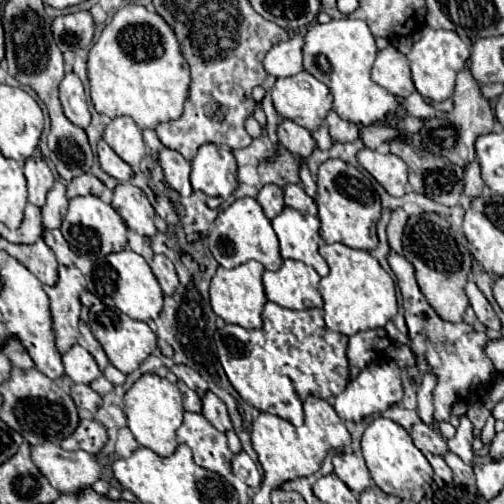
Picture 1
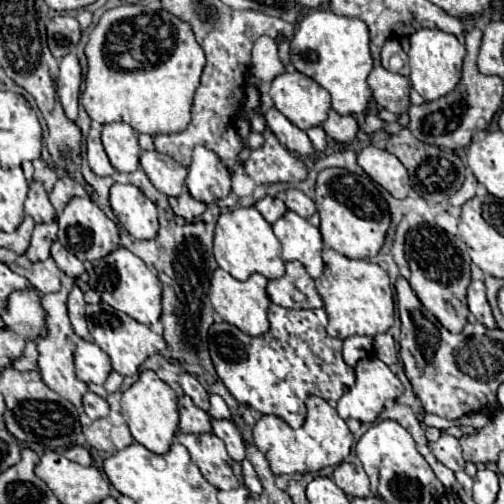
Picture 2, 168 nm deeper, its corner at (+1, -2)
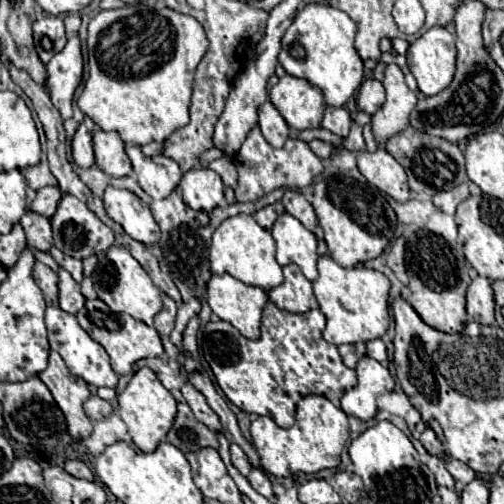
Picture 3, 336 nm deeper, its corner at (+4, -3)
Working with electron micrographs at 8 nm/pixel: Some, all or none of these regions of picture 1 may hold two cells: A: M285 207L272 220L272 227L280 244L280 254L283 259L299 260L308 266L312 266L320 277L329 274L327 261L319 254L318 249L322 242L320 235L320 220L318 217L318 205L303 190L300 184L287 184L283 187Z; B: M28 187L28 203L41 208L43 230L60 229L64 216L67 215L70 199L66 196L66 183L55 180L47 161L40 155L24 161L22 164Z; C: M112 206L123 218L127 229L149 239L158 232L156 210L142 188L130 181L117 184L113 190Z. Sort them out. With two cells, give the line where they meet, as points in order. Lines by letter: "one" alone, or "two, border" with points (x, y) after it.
A: two, border (285, 205), (294, 207), (304, 213), (317, 215)
B: two, border (55, 180), (46, 193), (45, 202), (41, 208)
C: one

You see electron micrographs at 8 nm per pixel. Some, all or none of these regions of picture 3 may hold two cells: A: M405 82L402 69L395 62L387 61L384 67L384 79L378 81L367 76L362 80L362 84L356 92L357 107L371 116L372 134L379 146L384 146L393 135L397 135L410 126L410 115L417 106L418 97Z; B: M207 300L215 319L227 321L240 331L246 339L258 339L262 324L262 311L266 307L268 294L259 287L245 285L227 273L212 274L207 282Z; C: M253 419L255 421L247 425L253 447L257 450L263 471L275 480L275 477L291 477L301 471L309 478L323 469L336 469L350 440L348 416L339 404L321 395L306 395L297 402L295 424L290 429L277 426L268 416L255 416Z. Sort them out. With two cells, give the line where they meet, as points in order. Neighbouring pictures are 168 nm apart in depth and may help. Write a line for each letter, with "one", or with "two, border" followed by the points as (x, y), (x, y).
A: two, border (382, 81), (385, 98), (372, 116)
B: one
C: one

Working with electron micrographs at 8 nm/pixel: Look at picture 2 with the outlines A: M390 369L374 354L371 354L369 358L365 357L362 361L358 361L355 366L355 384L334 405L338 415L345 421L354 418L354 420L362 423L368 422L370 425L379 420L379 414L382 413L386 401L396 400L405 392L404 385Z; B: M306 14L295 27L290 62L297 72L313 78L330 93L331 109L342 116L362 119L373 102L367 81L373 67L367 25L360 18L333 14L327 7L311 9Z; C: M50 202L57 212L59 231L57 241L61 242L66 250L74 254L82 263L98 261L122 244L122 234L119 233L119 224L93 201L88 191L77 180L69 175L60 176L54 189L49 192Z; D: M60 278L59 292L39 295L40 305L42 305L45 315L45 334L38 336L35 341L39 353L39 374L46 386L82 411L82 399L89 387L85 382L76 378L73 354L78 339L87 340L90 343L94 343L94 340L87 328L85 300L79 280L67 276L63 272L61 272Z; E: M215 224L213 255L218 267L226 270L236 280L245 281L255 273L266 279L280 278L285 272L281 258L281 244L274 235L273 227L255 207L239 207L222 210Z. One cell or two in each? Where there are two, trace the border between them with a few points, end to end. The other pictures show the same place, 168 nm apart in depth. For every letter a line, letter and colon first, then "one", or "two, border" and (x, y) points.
A: one
B: one
C: two, border (89, 196), (75, 196), (57, 215)
D: two, border (78, 284), (69, 292), (66, 308), (70, 325), (79, 338)
E: one

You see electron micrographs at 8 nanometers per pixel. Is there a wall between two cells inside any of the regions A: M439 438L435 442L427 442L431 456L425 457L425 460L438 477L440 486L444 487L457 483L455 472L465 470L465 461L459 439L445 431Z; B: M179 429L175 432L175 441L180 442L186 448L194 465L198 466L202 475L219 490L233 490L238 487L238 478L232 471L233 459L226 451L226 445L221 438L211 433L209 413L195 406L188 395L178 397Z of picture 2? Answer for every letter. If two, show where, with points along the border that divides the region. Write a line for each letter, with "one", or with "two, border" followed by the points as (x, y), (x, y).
A: two, border (431, 456), (434, 456), (454, 472)
B: two, border (179, 429), (184, 432), (199, 433), (207, 431), (210, 433)

